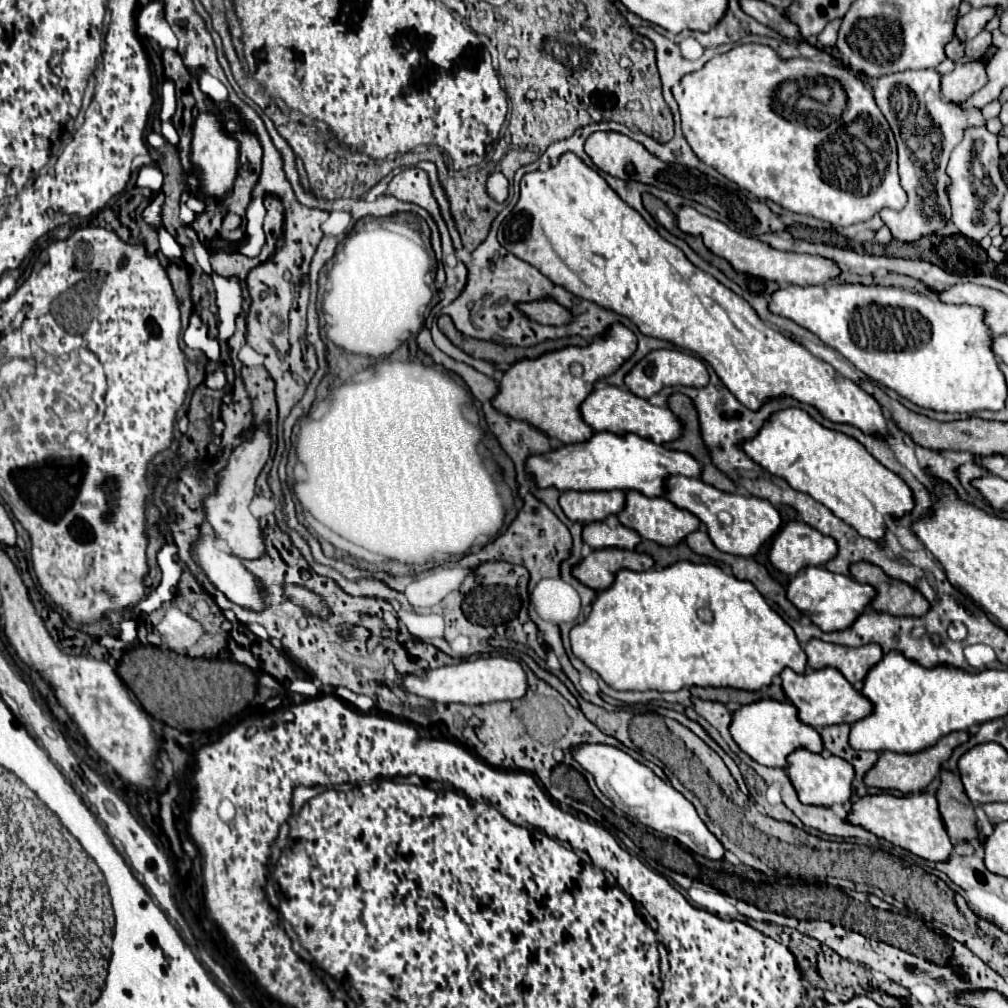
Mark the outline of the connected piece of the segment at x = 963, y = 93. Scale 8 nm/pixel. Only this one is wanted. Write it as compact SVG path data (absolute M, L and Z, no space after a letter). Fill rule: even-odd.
M963 56L957 60L955 70L941 78L941 94L947 102L965 102L987 84L985 62Z

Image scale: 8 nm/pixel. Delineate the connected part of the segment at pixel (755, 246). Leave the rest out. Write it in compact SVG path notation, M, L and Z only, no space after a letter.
M681 206L677 210L677 226L679 230L683 230L685 234L691 236L701 236L703 244L717 256L725 258L737 272L745 272L763 280L773 280L779 286L787 286L787 284L795 284L795 286L821 286L821 284L829 284L833 280L839 278L841 268L823 256L811 256L811 254L795 254L795 252L783 252L783 250L775 250L773 246L757 240L757 238L747 238L743 234L737 234L735 230L731 230L729 226L725 226L719 220L713 220L701 212L697 212L691 206Z

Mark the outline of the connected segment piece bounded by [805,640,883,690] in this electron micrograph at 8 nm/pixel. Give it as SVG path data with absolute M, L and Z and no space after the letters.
M823 640L807 642L805 654L807 654L809 668L813 670L825 668L825 666L837 668L845 676L845 680L857 690L861 688L867 670L883 658L879 644L865 644L865 646L849 648L849 646L823 642Z

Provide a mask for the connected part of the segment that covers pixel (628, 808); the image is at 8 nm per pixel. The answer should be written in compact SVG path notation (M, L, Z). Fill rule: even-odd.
M581 742L581 744L575 744L569 750L569 754L579 766L583 766L587 772L593 774L601 792L627 816L637 818L639 822L651 826L653 830L659 830L675 838L679 844L689 848L693 854L705 856L709 860L725 860L725 854L727 854L725 846L707 830L705 822L695 812L693 804L685 800L669 782L663 782L647 766L633 760L627 752L615 746L609 746L609 744Z

